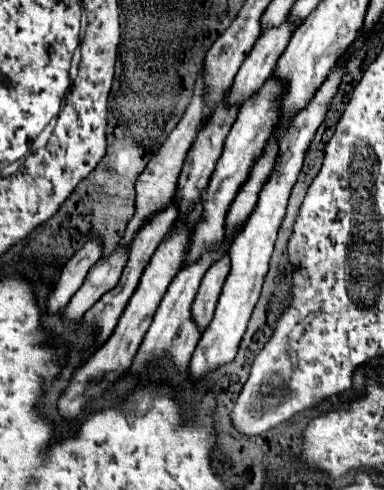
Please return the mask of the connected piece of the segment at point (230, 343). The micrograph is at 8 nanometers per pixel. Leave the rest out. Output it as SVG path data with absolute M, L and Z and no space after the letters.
M348 52L342 56L342 60L338 60L338 64L332 68L330 76L326 78L326 84L322 84L322 88L318 88L318 92L314 94L314 100L310 102L310 108L304 108L302 112L298 112L294 124L288 128L288 132L284 132L282 144L280 144L280 160L278 160L278 168L274 168L274 176L266 182L266 188L262 188L258 204L250 216L250 220L246 222L246 228L238 234L238 238L234 238L228 256L230 256L230 274L224 282L216 312L214 312L214 322L210 322L210 328L202 334L194 356L190 360L190 374L196 376L206 376L212 370L218 370L220 366L228 364L234 360L240 340L246 332L246 324L250 320L250 314L260 298L260 290L262 290L262 282L264 276L268 272L268 262L274 250L274 242L276 242L276 234L280 228L280 222L284 218L286 212L286 202L290 196L290 190L296 182L298 170L302 168L302 160L304 160L304 152L310 144L310 140L314 138L314 132L318 130L318 126L322 124L322 116L326 114L326 104L330 104L330 96L334 96L334 92L338 90L338 72L342 68L342 64L346 62Z

